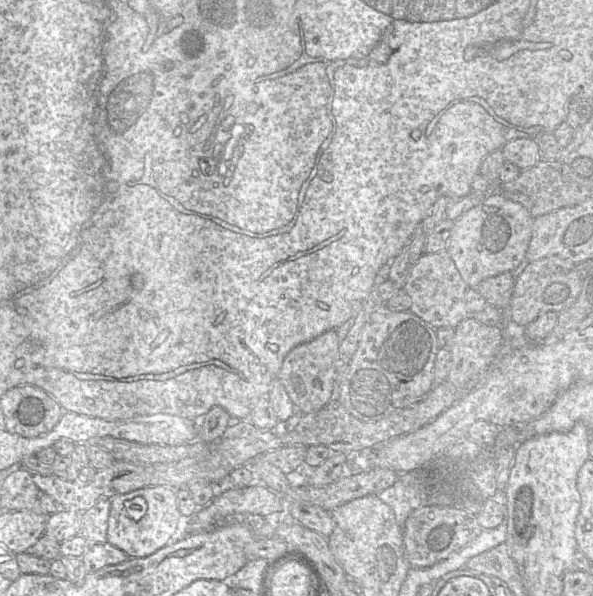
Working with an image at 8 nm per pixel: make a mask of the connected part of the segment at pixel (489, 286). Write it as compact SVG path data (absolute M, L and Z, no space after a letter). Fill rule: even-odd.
M513 272L488 277L475 287L484 297L487 304L500 310L509 308L516 276Z

